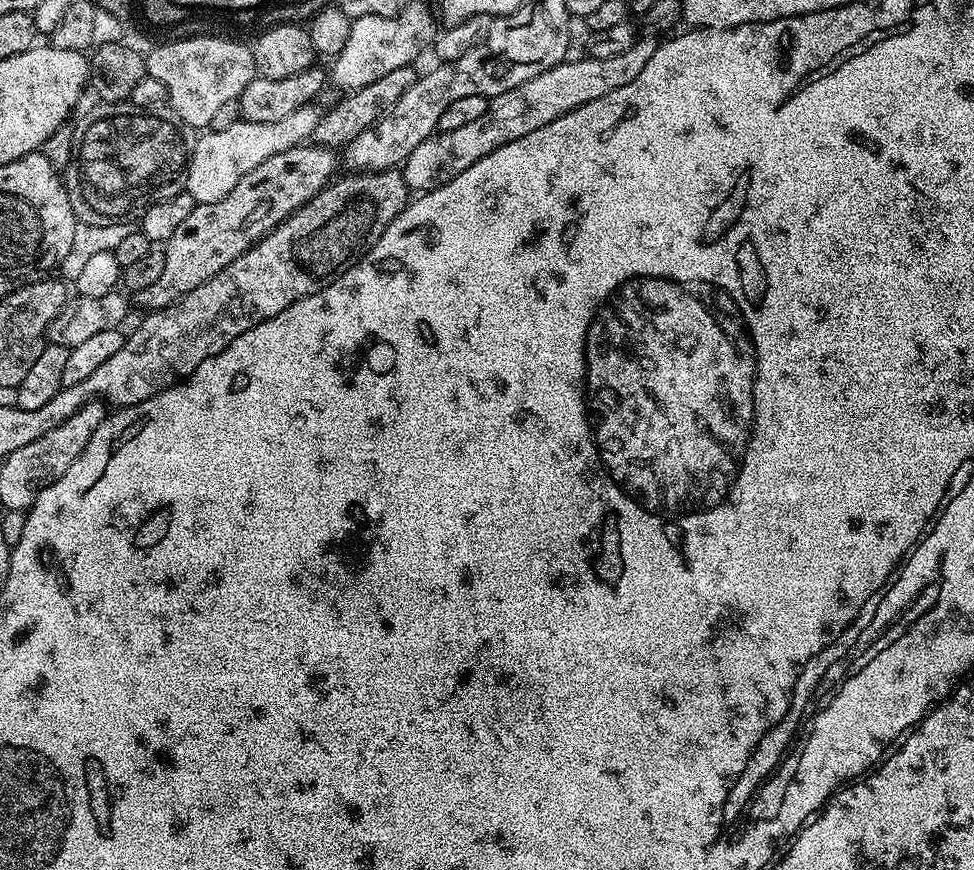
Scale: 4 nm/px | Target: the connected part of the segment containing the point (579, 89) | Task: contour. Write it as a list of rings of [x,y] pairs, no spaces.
[[[637,38],[630,50],[617,54],[615,58],[568,58],[564,63],[522,82],[522,86],[514,86],[514,90],[506,94],[491,97],[482,118],[459,130],[437,131],[414,149],[402,165],[404,183],[416,194],[433,192],[438,186],[450,182],[450,178],[458,178],[466,166],[474,166],[478,158],[486,158],[486,154],[498,146],[506,146],[506,142],[514,142],[514,138],[522,138],[522,134],[530,134],[530,130],[538,130],[538,126],[546,126],[559,116],[567,116],[570,110],[602,98],[621,86],[630,86],[630,82],[646,70],[646,62],[654,58],[656,45],[655,39]]]

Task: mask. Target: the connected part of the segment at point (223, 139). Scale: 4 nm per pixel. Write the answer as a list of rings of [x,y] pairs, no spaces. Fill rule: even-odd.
[[[307,104],[294,110],[294,114],[289,114],[287,118],[282,118],[282,122],[250,122],[243,118],[236,118],[233,124],[228,124],[225,128],[214,132],[207,131],[208,134],[204,135],[196,146],[193,145],[184,174],[185,191],[194,197],[197,204],[213,204],[221,201],[230,190],[234,190],[234,186],[238,186],[238,182],[242,182],[246,174],[250,174],[250,170],[254,170],[254,166],[262,166],[266,158],[274,158],[274,154],[282,154],[286,150],[299,148],[301,144],[311,141],[314,128],[318,126],[321,115],[321,109],[318,110],[316,106]]]

